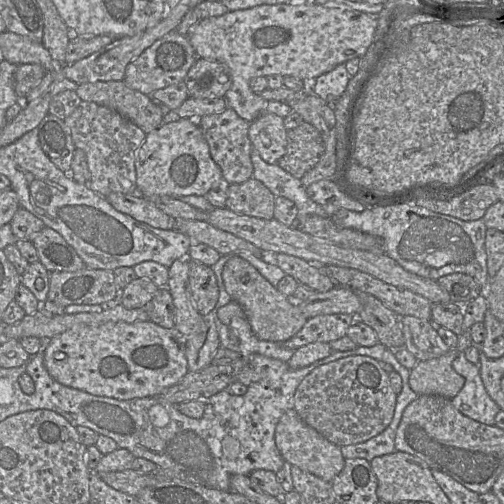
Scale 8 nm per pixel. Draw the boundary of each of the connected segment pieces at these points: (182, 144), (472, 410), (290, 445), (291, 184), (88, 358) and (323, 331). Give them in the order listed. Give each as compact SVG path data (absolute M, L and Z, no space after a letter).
M180 118L178 121L162 124L158 129L146 134L143 143L136 152L135 169L137 192L144 197L204 196L210 189L224 184L221 169L211 158L208 143L203 136L198 122L189 119Z
M464 351L452 363L453 369L465 379L460 392L451 399L452 405L463 415L486 425L495 424L499 406L487 393L479 366L467 360Z
M295 409L287 410L280 418L275 430L275 443L286 462L326 482L332 483L334 477L341 472L345 464L340 447L307 425Z
M254 148L251 150L253 175L262 182L275 197L285 197L295 203L300 216L318 215L329 216L319 204L307 194L301 180L282 169L278 164L266 163Z
M150 320L76 325L49 339L44 365L60 384L92 395L118 400L148 398L158 396L188 373L185 342Z
M323 314L311 317L294 336L282 344L296 350L313 342L335 341L346 335L347 329L356 318L351 314Z

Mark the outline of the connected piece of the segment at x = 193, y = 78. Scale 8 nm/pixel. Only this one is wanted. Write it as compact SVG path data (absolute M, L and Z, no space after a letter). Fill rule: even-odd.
M198 58L183 82L190 98L224 97L231 87L232 77L225 64Z

